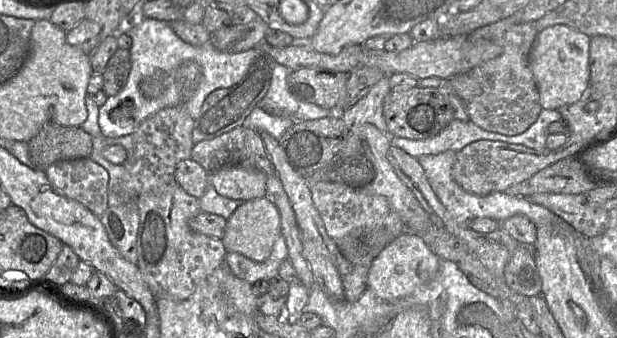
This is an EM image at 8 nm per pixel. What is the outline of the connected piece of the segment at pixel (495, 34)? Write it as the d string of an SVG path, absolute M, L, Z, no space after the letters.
M506 19L479 27L472 31L469 39L483 39L502 47L500 56L472 69L481 84L482 93L468 102L464 109L471 122L478 127L506 136L525 132L537 119L542 107L529 63L531 47L538 34L534 22L514 23Z

